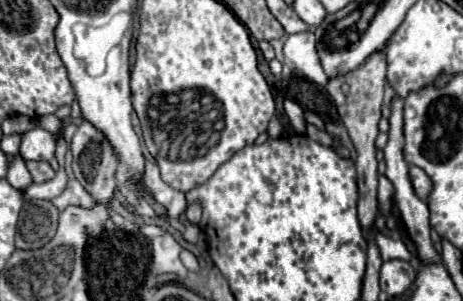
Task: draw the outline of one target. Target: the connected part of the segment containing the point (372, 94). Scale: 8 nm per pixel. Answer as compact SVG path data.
M385 47L367 57L363 65L359 65L353 73L345 73L345 77L329 77L325 89L337 107L337 113L347 127L347 133L357 149L357 183L359 183L359 223L363 229L371 229L377 215L377 159L375 159L375 137L377 123L381 119L381 101L385 87Z

